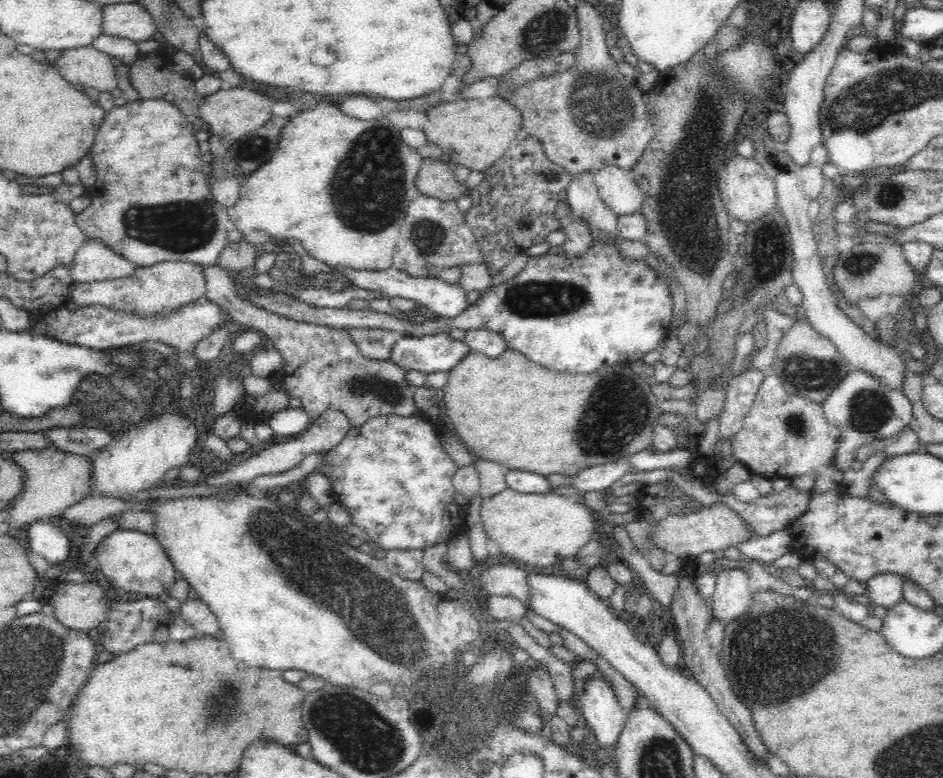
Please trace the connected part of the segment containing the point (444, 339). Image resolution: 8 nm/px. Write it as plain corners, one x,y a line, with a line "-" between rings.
448,333
421,337
401,336
390,352
390,360
406,371
449,372
469,353
468,345
462,340
452,340

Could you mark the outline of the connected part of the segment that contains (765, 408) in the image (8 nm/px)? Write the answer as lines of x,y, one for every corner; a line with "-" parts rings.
768,371
742,429
730,439
738,463
752,475
770,480
812,475
811,497
814,493
822,495
832,491
841,484
842,472
835,464
840,438
840,431
826,419
821,404
789,394
780,377

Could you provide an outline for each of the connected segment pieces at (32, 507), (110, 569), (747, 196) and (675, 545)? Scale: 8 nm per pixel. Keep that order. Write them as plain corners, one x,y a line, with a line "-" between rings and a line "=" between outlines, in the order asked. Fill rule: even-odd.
36,450
14,451
7,453
8,459
16,463
22,469
22,492
14,496
6,508
5,523
9,529
20,529
25,525
40,520
48,520
51,517
62,517
65,510
86,497
90,492
90,468
91,461
88,457
76,454
64,454
58,450
=
116,529
105,536
95,548
94,556
100,564
100,578
109,588
124,588
146,597
158,598
163,592
170,592
176,580
175,566
158,539
139,530
=
740,155
728,158
728,162
724,164
718,176
718,184
726,212
732,222
744,227
754,221
768,218
772,215
773,208
778,206
776,184
765,173
761,164
754,159
746,159
=
712,502
699,511
682,513
682,516
668,516
656,528
650,529
653,540
669,557
694,558
701,552
716,552
736,547
742,541
758,537
737,512
723,502

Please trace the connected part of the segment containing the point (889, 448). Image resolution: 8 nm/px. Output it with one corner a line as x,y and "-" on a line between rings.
909,427
904,428
904,430
898,432
897,435
877,441
878,442
874,442
874,444
868,444
866,448
860,448
856,459
864,464
869,457
879,450
885,452
887,458
923,451
916,432
913,432

